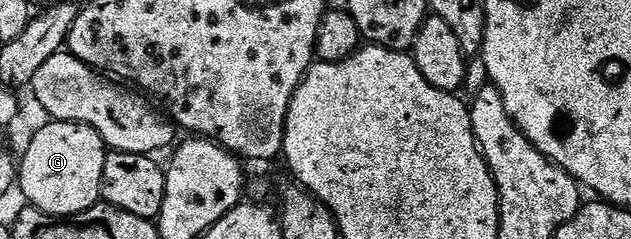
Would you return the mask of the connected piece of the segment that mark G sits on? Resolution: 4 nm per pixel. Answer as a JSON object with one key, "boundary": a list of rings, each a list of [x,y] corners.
{"boundary":[[[51,120],[30,141],[26,154],[20,157],[18,167],[17,188],[27,197],[29,204],[41,213],[63,219],[88,211],[103,200],[102,180],[104,179],[104,163],[108,152],[102,137],[90,125],[81,125],[78,121]]]}

